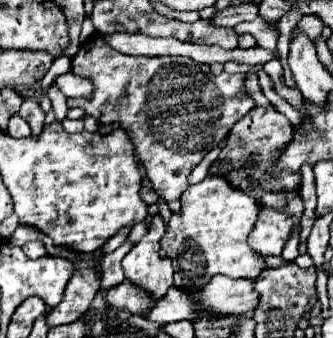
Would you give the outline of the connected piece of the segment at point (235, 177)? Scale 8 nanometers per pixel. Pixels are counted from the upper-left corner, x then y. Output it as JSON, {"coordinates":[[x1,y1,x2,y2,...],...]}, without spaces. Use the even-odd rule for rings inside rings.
{"coordinates":[[251,71,251,73,245,73,245,87,247,87,247,95,251,95,251,99,255,99,257,107,253,107,243,119,239,119,229,135,227,135,227,145,223,147,219,159,221,161,227,161,229,165,233,165,235,169,225,175,229,179,231,185,247,191,249,191,249,181,247,177,253,177,257,181,261,181,261,185,267,189,267,191,279,191,279,189,287,189,287,191,293,191,301,185,301,179,297,173,285,173,279,181,275,181,271,175,269,175,269,165,279,157,279,151,285,147,285,143,291,141,291,135,293,135,293,127,289,123,289,119,279,113,271,103,269,99,263,95,261,87,257,85,257,75]]}

